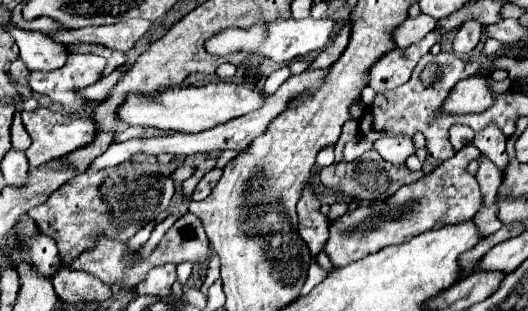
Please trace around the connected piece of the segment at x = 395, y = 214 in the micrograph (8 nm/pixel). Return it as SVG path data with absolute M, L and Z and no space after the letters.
M466 146L450 160L442 162L434 172L422 180L402 186L394 196L384 202L372 202L354 208L330 224L330 240L326 244L326 254L332 258L334 266L344 266L364 256L378 252L380 248L402 244L420 232L440 228L440 224L458 224L458 220L472 220L480 212L480 188L476 176L468 174L468 164L480 156L476 146Z

